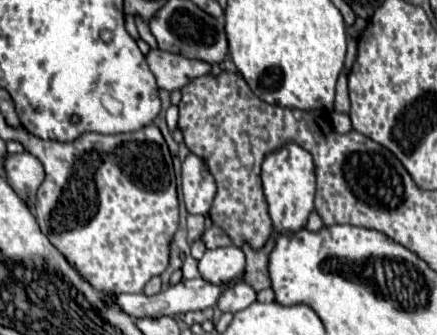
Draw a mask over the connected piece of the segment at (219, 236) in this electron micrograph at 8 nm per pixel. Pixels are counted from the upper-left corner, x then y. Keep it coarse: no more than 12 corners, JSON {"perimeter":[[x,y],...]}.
{"perimeter":[[215,225],[205,229],[201,241],[207,249],[231,245],[231,239]]}

